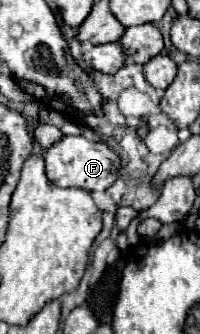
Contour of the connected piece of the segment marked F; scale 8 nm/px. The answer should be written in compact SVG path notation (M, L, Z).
M64 136L58 144L54 144L54 148L48 148L46 154L46 176L52 184L56 186L74 186L74 188L82 188L88 192L94 190L108 190L118 174L120 174L120 156L102 140L94 142L88 140L84 136Z

